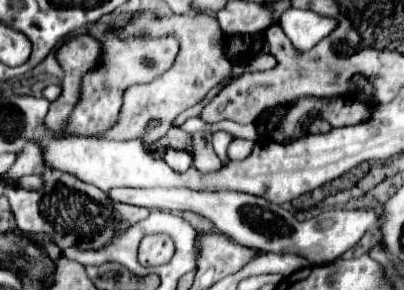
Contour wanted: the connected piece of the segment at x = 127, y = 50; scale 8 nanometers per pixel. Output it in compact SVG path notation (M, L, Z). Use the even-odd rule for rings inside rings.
M100 21L94 25L88 25L88 35L98 39L102 47L102 55L100 55L98 65L90 73L84 75L80 99L70 111L68 123L64 129L76 135L102 135L108 129L112 129L112 125L118 123L118 115L122 107L122 93L134 83L150 83L152 79L168 71L174 65L180 45L174 37L152 39L148 35L134 35L134 37L122 39L116 35L116 29L112 25L106 25ZM146 57L152 61L152 65L144 65Z

